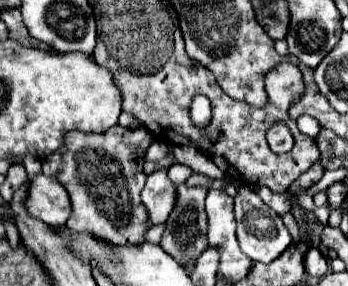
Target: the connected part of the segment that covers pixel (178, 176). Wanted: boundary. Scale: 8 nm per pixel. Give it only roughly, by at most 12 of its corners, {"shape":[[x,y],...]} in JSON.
{"shape":[[172,164],[168,178],[184,184],[192,170],[184,164]]}

